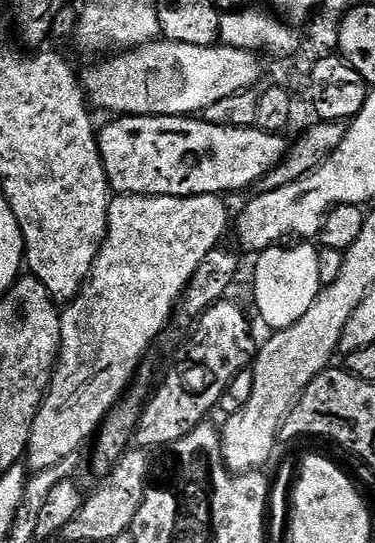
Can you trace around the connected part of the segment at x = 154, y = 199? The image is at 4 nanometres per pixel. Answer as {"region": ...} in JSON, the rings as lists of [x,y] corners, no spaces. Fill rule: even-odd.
{"region":[[[116,194],[114,198],[112,198],[111,204],[109,205],[109,209],[107,210],[107,236],[105,237],[105,241],[101,245],[101,249],[97,255],[97,261],[93,265],[93,269],[91,270],[90,276],[86,283],[83,284],[83,290],[79,292],[79,296],[76,299],[72,299],[70,303],[66,304],[62,308],[61,314],[59,316],[59,320],[61,321],[61,345],[59,346],[59,359],[55,363],[55,371],[51,374],[51,383],[47,387],[47,395],[43,399],[43,404],[41,405],[41,409],[37,413],[37,417],[33,421],[33,429],[29,433],[29,441],[27,442],[27,453],[25,456],[25,463],[28,468],[32,472],[44,471],[45,469],[52,469],[53,466],[57,465],[59,461],[64,461],[65,457],[69,457],[70,455],[76,454],[80,449],[79,446],[82,445],[83,442],[86,441],[87,438],[90,440],[92,436],[98,432],[99,428],[102,427],[104,419],[106,419],[108,413],[110,413],[112,407],[116,406],[124,398],[125,392],[123,390],[126,389],[127,386],[131,383],[131,378],[135,375],[135,370],[139,367],[139,362],[143,359],[143,354],[146,353],[147,350],[151,347],[151,342],[154,341],[155,338],[158,337],[159,334],[163,331],[163,326],[166,325],[167,322],[172,322],[173,312],[176,310],[179,298],[183,296],[183,290],[185,289],[185,285],[189,285],[189,277],[193,277],[193,273],[197,273],[197,265],[201,265],[201,260],[205,257],[205,253],[209,253],[213,250],[213,248],[220,246],[224,242],[223,234],[226,231],[229,231],[229,223],[227,227],[227,207],[223,204],[224,200],[220,198],[218,195],[190,195],[189,197],[185,197],[182,199],[181,197],[173,197],[172,195],[120,195]]]}

